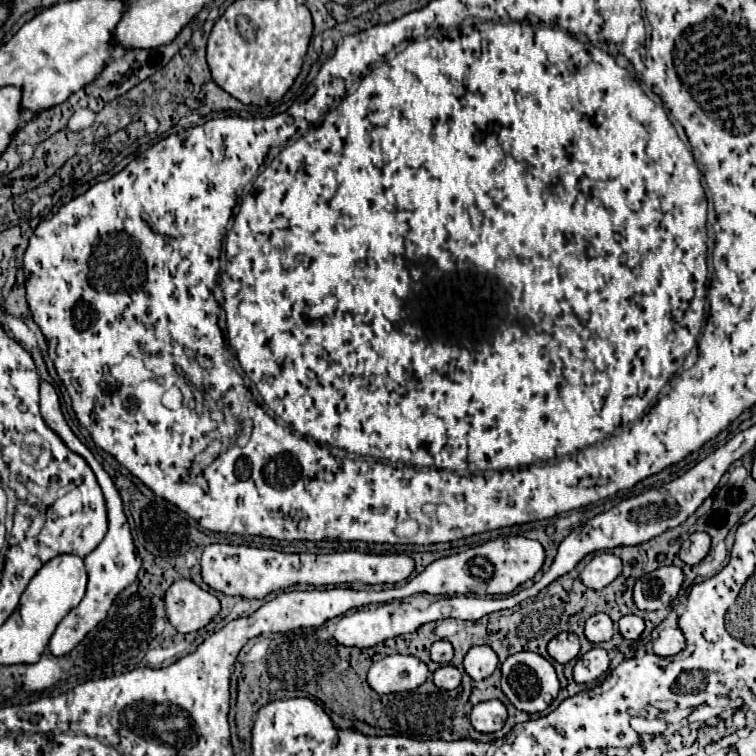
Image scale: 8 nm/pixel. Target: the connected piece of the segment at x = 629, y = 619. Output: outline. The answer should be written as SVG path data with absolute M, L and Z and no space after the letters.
M622 616L618 626L620 626L620 634L626 640L638 640L640 634L644 632L644 620L640 616Z

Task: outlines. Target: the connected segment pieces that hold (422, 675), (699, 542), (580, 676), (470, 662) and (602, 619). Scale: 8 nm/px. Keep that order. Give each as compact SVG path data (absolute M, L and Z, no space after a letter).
M386 656L368 670L368 684L378 694L416 690L428 678L428 668L416 656Z
M694 532L680 548L680 560L688 566L696 566L710 550L710 536L706 532Z
M594 648L594 650L588 650L584 656L580 656L576 660L576 666L574 666L574 682L576 684L588 684L598 680L610 666L610 658L606 654L606 650L602 648Z
M474 646L464 658L464 670L472 680L488 678L498 664L498 656L490 646Z
M594 614L586 620L586 638L592 644L608 642L614 634L614 624L608 614Z

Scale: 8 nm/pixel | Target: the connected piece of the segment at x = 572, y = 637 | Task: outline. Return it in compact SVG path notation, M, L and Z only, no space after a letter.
M558 634L550 640L548 644L548 654L558 662L558 664L568 664L570 660L574 660L580 652L580 644L578 644L578 636L576 634Z

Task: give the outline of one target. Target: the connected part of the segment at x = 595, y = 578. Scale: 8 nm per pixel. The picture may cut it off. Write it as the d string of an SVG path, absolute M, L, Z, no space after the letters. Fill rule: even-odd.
M596 554L586 568L580 574L580 580L586 588L590 590L600 590L606 588L610 582L614 582L618 578L618 574L622 572L622 562L618 556L614 554Z

